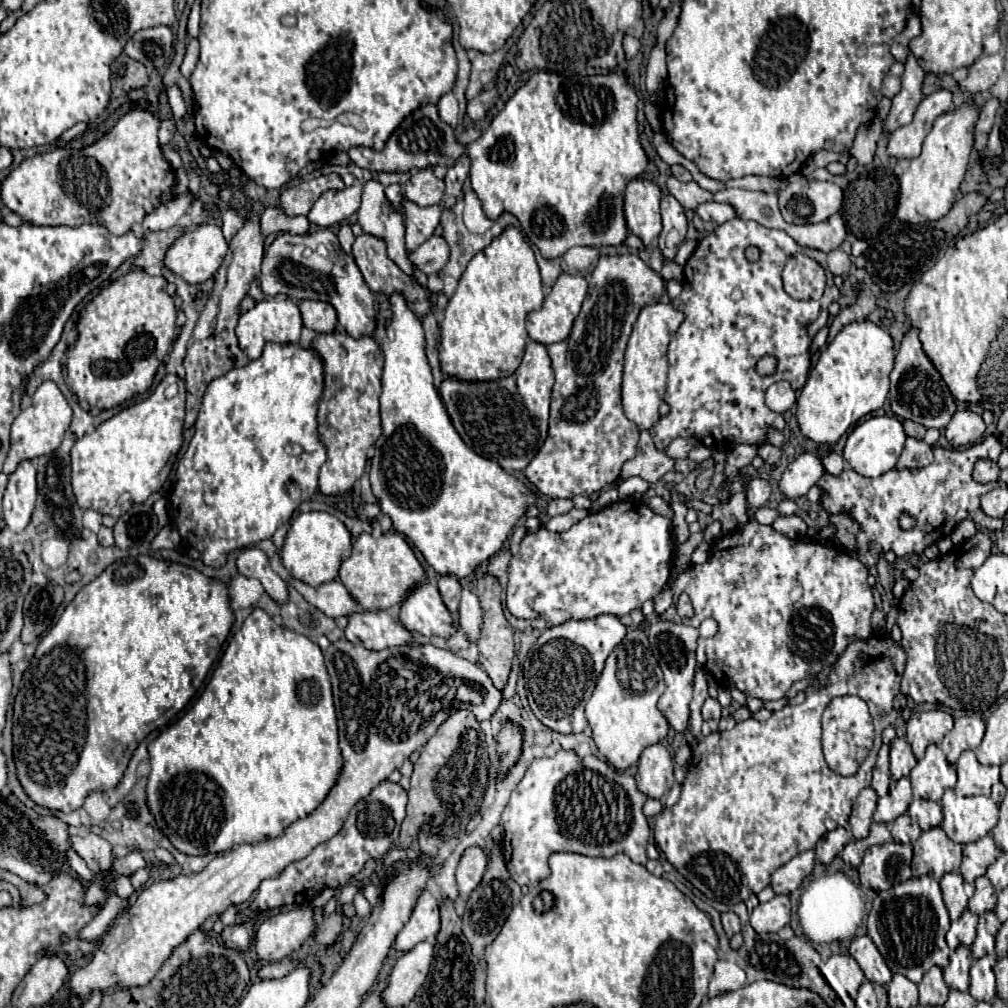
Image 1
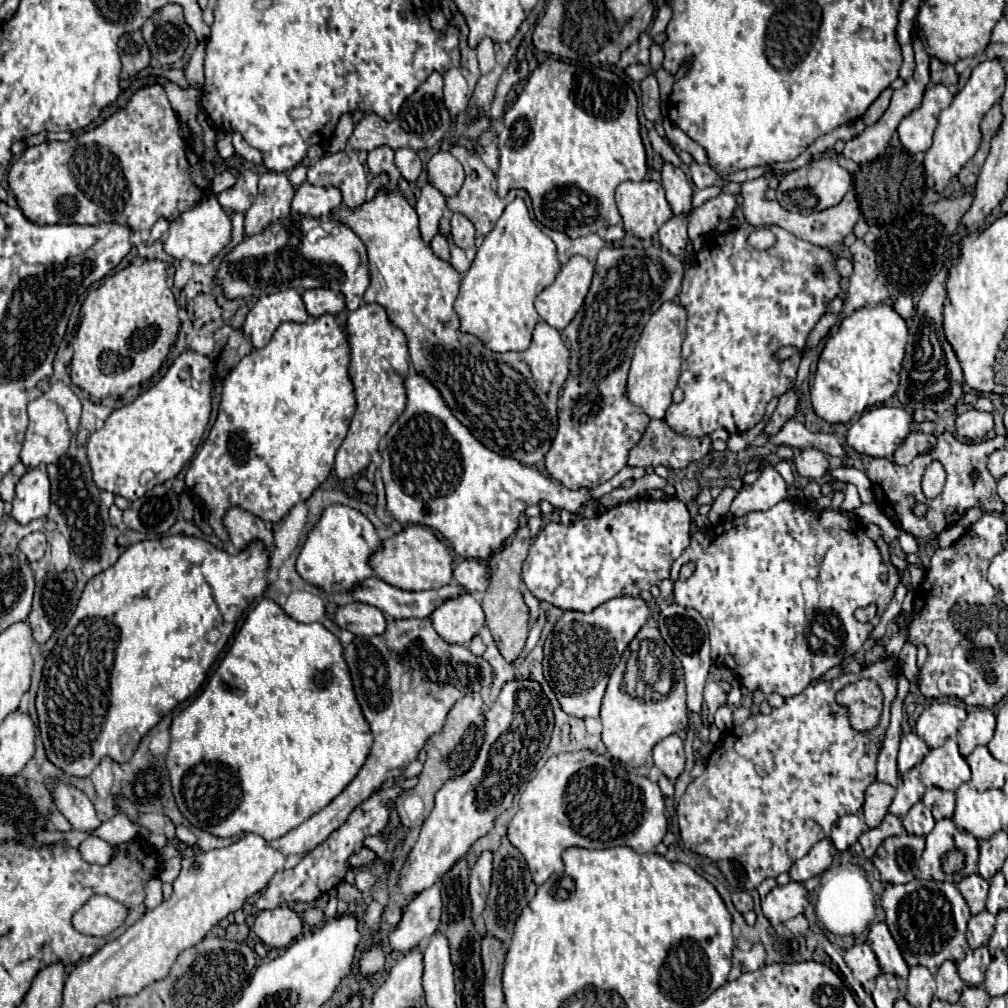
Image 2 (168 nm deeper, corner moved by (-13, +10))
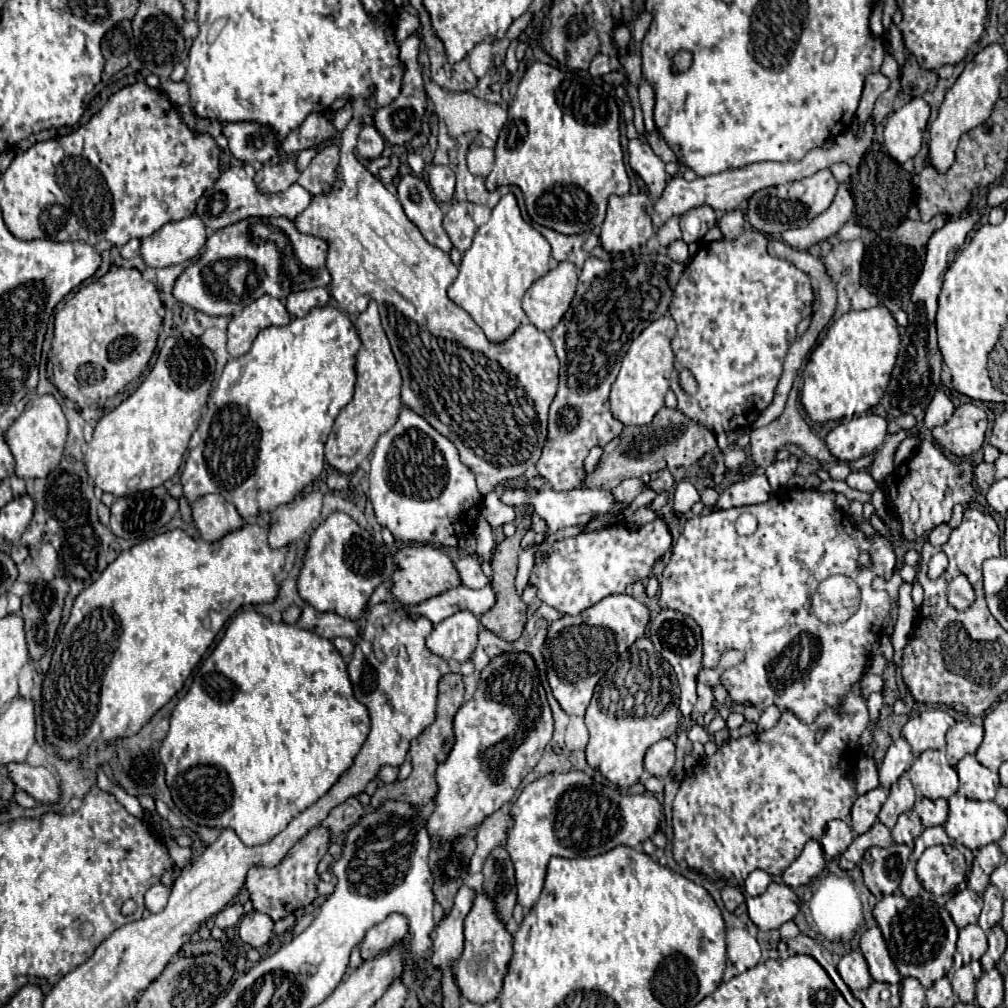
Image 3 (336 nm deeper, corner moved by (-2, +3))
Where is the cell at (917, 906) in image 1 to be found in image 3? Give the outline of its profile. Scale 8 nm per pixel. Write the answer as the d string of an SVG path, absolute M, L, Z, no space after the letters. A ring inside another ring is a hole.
M898 891L886 895L882 901L876 903L874 919L878 921L892 961L896 963L896 969L902 977L914 977L924 987L930 987L936 979L944 977L952 969L958 927L956 923L952 923L952 917L948 915L946 907L922 897L908 899Z

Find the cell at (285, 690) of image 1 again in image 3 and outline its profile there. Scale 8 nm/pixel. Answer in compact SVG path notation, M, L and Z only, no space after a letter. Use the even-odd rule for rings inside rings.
M248 609L230 621L220 643L194 675L192 687L174 707L160 761L166 767L172 799L190 821L212 829L228 827L246 845L264 845L348 771L368 737L368 727L368 711L354 699L346 663L330 639L298 625L274 623Z

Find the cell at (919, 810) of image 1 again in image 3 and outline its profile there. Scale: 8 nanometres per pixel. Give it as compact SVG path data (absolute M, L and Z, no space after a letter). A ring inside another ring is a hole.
M918 799L916 805L914 805L914 811L920 815L922 819L922 825L924 827L934 827L934 825L942 825L948 817L948 803L946 799Z

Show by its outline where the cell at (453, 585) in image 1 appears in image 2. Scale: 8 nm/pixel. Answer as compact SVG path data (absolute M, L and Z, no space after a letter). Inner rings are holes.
M465 558L463 562L459 562L455 566L455 574L453 578L467 588L467 592L485 592L489 582L491 582L491 574L489 568L481 562L477 562L475 558Z

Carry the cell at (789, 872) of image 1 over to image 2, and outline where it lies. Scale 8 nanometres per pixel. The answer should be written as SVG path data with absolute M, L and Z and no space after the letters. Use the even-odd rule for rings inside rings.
M825 838L821 842L817 842L803 858L795 860L793 868L791 868L791 880L795 882L807 882L809 878L821 874L823 870L827 870L833 862L831 856L831 840Z

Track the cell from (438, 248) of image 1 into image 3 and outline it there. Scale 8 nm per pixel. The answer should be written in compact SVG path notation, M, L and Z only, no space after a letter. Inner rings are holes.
M460 201L460 203L452 203L446 211L444 211L444 231L448 231L448 237L452 241L452 245L464 253L468 251L468 247L472 245L476 227L472 221L472 203Z

